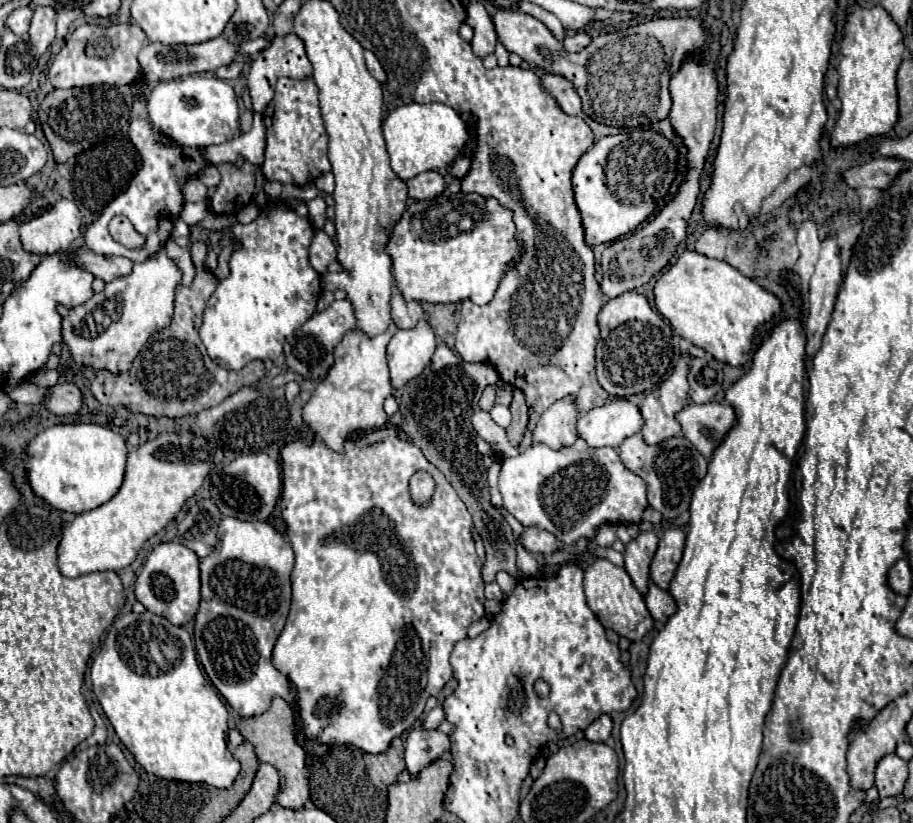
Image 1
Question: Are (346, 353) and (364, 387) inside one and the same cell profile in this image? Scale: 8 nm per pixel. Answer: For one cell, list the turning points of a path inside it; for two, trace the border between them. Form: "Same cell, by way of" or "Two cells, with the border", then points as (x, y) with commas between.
Same cell, by way of (365, 365)

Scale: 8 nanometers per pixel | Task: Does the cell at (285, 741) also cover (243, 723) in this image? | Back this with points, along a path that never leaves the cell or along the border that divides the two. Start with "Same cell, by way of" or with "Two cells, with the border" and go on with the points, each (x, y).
Same cell, by way of (258, 731)

